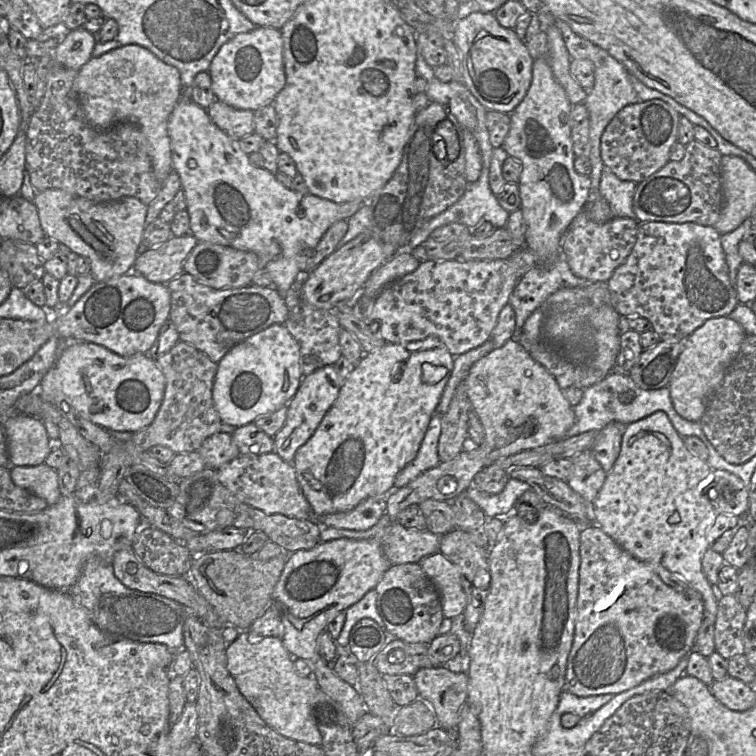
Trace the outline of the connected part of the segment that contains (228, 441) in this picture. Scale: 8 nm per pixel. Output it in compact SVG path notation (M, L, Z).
M216 432L208 437L198 449L206 468L218 470L224 464L240 455L232 436L224 432Z

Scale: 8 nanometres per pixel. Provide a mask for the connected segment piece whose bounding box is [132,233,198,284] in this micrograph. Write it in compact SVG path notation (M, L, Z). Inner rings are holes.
M191 233L171 236L166 242L137 256L132 271L152 283L167 284L184 272L184 261L197 242Z

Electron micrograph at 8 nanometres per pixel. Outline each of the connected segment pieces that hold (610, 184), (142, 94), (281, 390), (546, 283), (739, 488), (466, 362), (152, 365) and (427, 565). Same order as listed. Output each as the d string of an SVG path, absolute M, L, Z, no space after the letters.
M603 166L600 195L609 203L614 217L636 219L633 198L637 186L633 181L620 180L609 167Z
M138 44L119 46L99 57L91 57L79 70L75 78L75 90L81 110L81 119L95 129L106 130L113 125L131 121L136 123L148 142L153 173L162 184L173 171L171 143L168 134L168 120L183 95L180 73L166 64L147 48Z
M273 324L232 347L218 362L213 403L222 423L238 428L287 405L302 378L299 343L284 324Z
M560 255L547 267L534 267L527 272L516 285L509 305L516 313L516 339L524 333L527 319L549 296L561 288L585 286L590 283L575 276L565 257Z
M726 470L714 471L713 488L708 496L718 514L744 516L749 513L749 487Z
M490 339L482 346L454 358L453 371L437 406L436 412L438 414L443 416L447 413L457 388L466 378L470 368L496 349L498 348L495 347L494 342Z
M75 341L63 350L42 378L38 393L44 402L60 409L63 414L74 411L106 430L135 433L153 421L162 404L165 386L166 380L162 370L156 361L145 353L123 357L103 346L86 341Z
M440 552L425 557L419 564L440 593L444 618L453 620L463 615L467 596L458 567Z

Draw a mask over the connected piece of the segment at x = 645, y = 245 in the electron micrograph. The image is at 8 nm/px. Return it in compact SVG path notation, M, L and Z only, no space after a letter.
M645 222L639 227L638 237L631 253L608 280L611 305L622 317L642 317L649 320L661 340L687 339L707 320L729 316L742 303L732 285L722 248L722 235L715 227L693 222Z

